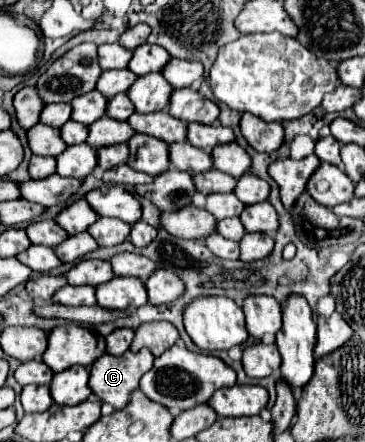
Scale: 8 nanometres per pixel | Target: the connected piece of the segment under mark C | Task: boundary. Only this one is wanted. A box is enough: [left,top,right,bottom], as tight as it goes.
[90,348,154,410]

